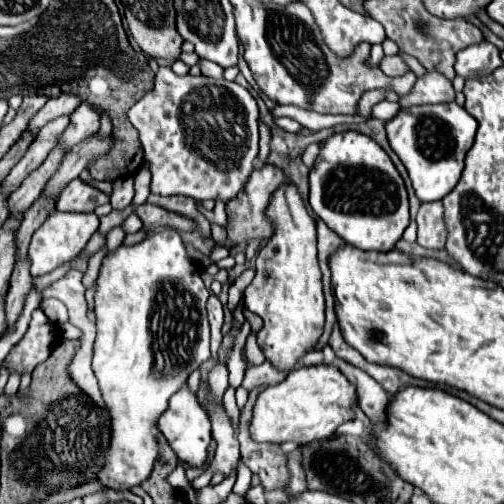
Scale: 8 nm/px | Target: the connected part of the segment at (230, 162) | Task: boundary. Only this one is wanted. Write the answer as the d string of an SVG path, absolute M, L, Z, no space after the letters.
M159 68L153 90L149 90L133 108L127 112L129 122L139 130L139 138L149 162L153 180L151 192L161 196L189 196L195 200L231 200L241 192L255 170L255 158L259 154L259 132L257 132L257 102L243 86L227 80L215 80L207 76L177 76L171 68Z

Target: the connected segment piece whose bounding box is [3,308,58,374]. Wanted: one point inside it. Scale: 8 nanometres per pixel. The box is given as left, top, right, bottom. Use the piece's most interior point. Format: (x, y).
(35, 346)

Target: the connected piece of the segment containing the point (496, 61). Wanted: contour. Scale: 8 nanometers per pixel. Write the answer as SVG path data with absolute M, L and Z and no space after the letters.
M481 42L463 48L457 52L457 62L455 62L455 72L461 78L483 78L491 74L495 68L499 68L503 62L499 58L497 46L491 42Z

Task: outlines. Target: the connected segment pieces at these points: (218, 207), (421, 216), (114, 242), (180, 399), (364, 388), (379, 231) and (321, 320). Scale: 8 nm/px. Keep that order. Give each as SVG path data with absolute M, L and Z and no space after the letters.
M221 200L215 202L215 207L212 211L206 211L201 201L197 201L197 208L208 220L213 220L213 222L225 226L227 216L225 216L225 204Z
M441 202L421 204L415 220L417 220L417 226L419 226L417 242L425 248L441 250L445 246L445 238L447 238Z
M121 226L113 228L113 230L107 234L107 250L111 250L111 252L113 252L117 246L121 246L123 238L125 238L125 232L121 230Z
M187 386L171 396L167 412L159 418L159 430L167 438L169 446L173 448L173 452L177 454L177 458L181 462L189 464L191 468L203 468L205 466L207 450L209 450L211 440L213 440L211 424L209 424L209 416L205 414L205 408L197 402L197 396L187 390Z
M337 356L329 364L339 368L343 372L343 376L347 376L347 380L357 388L359 406L371 422L379 422L381 418L385 418L385 408L389 404L389 396L381 388L381 384L377 384L373 378L369 378L367 372L355 368L353 364L347 364L345 360L341 360Z
M353 130L337 132L321 144L321 152L315 160L315 166L309 172L309 204L313 212L329 228L333 228L333 232L337 232L347 244L357 246L359 250L391 250L409 224L407 190L391 158L373 138Z
M291 178L275 190L265 214L275 232L257 254L255 278L245 288L245 308L263 320L257 342L267 360L279 370L285 370L295 368L297 360L313 348L325 324L325 300L317 264L317 230Z

